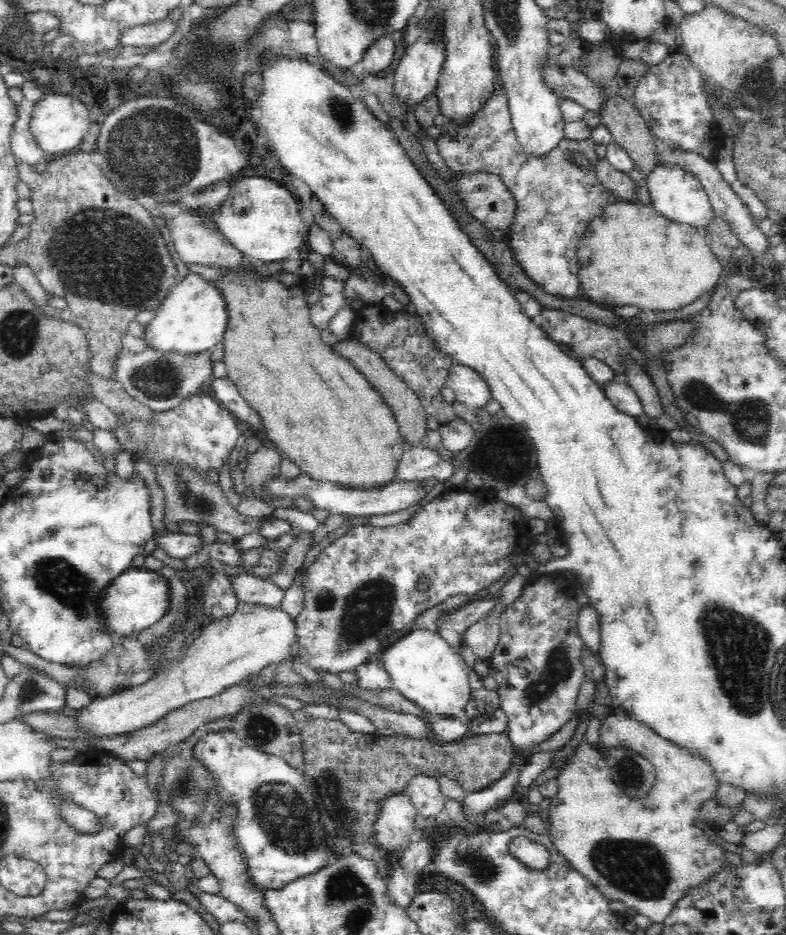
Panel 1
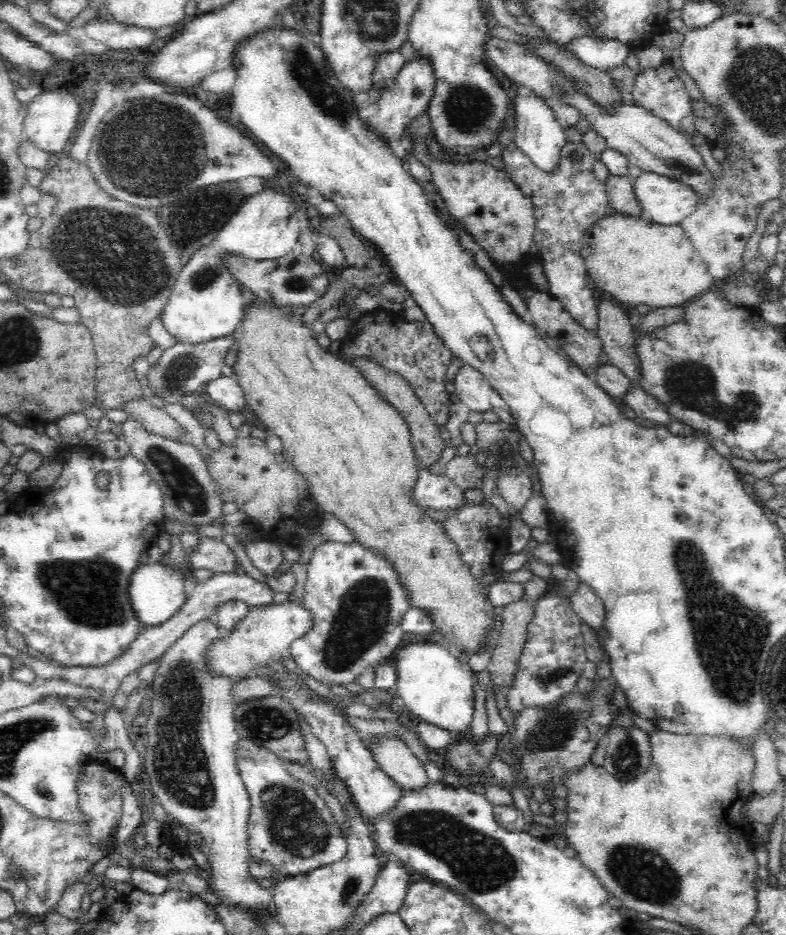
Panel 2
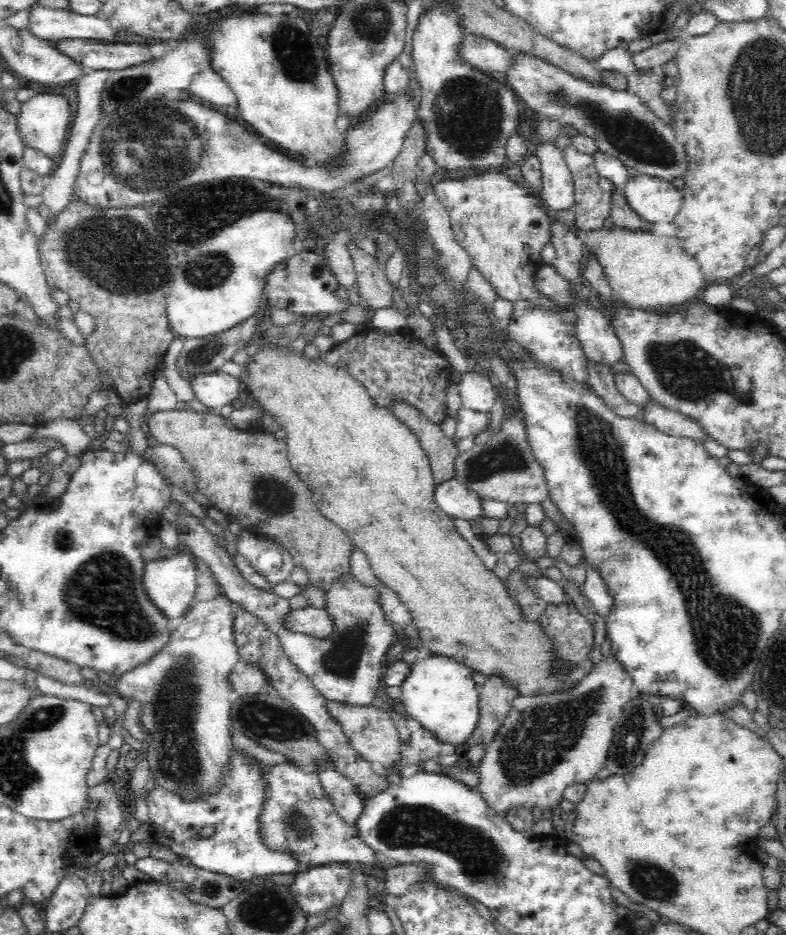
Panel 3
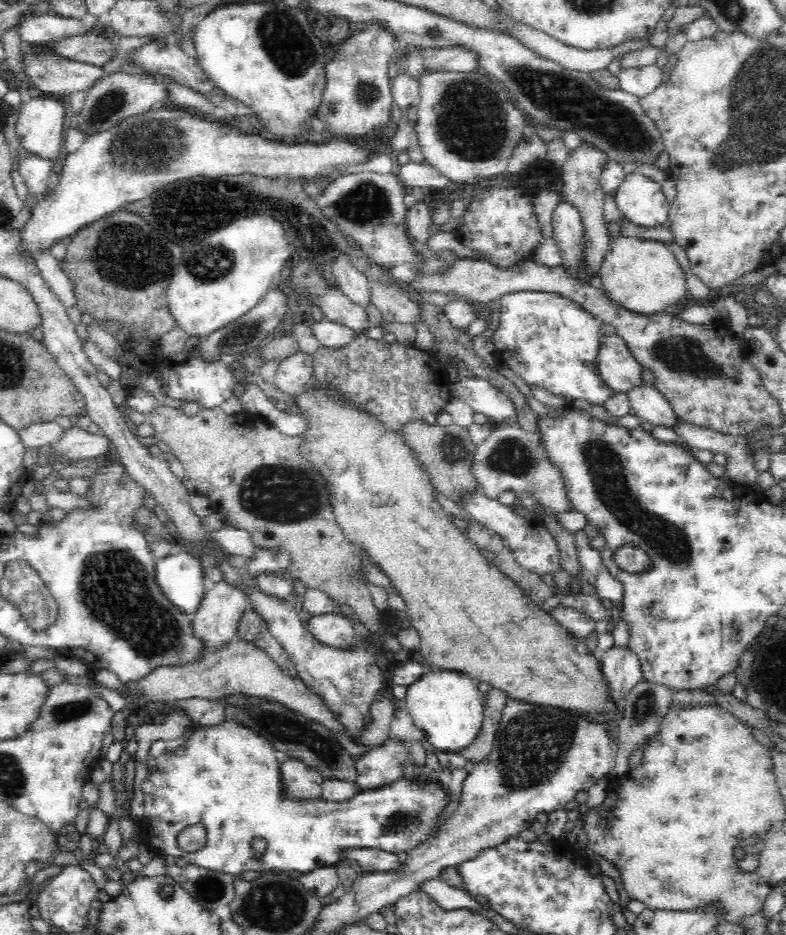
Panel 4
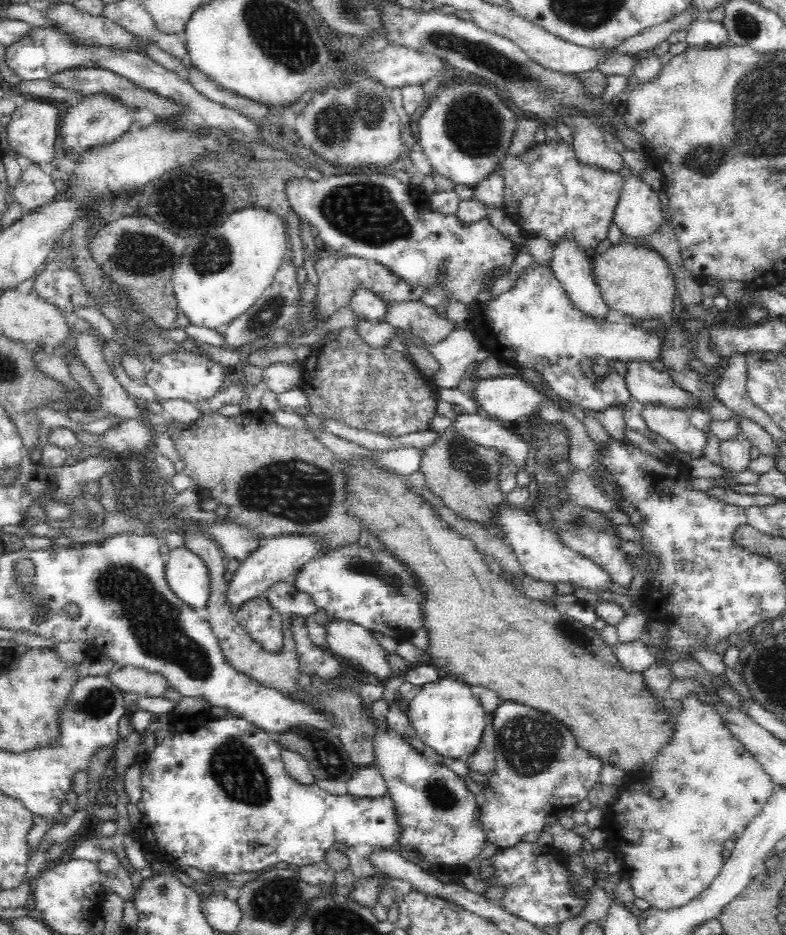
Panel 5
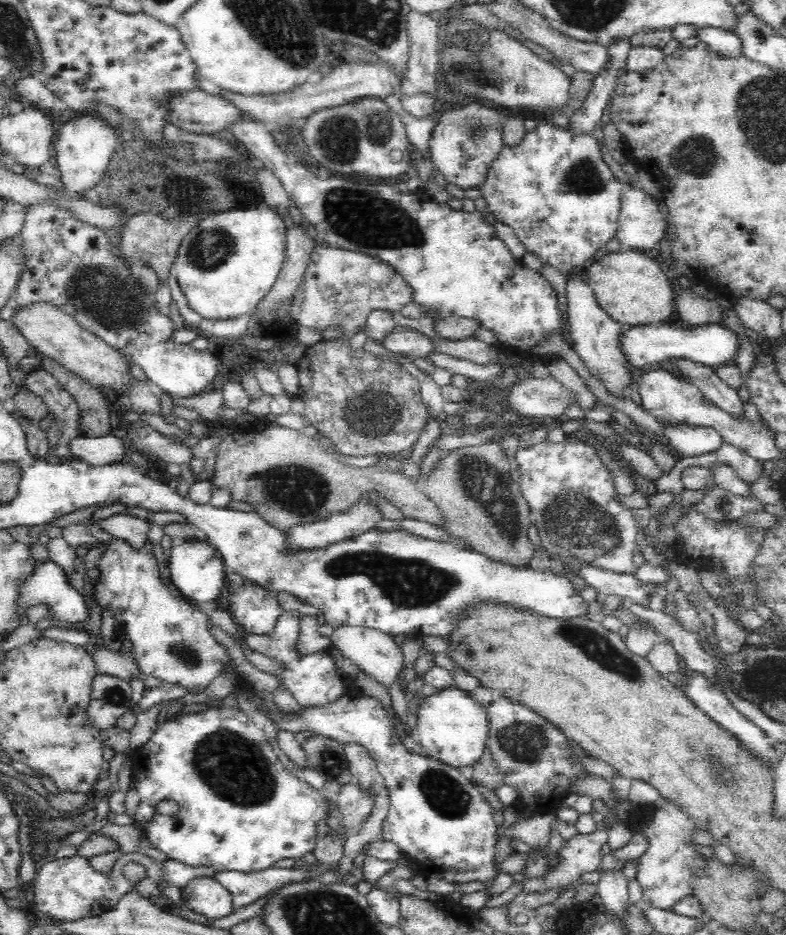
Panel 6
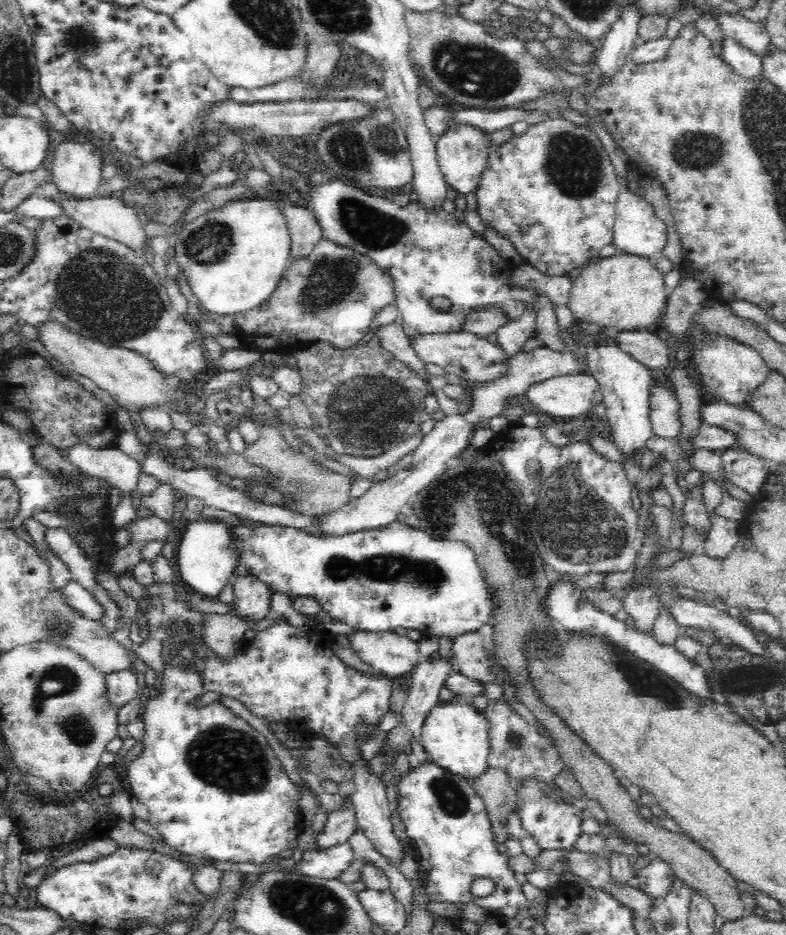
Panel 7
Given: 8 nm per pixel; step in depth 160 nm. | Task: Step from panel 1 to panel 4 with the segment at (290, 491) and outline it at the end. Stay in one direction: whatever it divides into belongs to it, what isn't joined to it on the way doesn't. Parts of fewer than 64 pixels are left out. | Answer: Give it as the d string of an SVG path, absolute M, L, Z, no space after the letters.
M481 489L476 490L470 496L462 498L462 508L467 514L483 524L487 529L495 532L500 538L504 538L509 549L514 553L515 561L524 569L538 576L554 576L556 572L564 571L558 543L552 533L536 518L524 518L518 516L510 506L504 506L498 498L488 498Z

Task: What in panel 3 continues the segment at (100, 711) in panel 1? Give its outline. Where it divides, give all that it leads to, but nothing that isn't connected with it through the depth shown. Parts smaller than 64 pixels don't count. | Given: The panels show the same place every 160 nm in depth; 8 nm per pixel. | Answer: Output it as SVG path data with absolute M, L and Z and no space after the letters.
M311 605L303 609L290 610L284 618L286 629L310 635L318 640L326 640L334 634L336 623L328 610Z

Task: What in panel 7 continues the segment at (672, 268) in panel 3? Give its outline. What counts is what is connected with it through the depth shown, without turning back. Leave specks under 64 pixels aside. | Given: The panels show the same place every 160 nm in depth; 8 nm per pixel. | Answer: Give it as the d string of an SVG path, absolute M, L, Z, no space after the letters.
M618 252L597 263L588 263L572 274L568 311L574 322L596 325L606 331L646 330L663 316L669 291L664 285L664 277L652 259Z

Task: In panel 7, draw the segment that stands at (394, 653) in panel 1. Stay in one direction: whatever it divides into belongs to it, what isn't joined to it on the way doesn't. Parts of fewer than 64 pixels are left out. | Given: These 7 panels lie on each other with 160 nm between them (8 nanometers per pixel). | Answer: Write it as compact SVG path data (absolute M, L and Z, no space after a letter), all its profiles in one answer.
M463 699L456 702L438 701L426 716L419 733L420 743L428 753L428 760L451 774L465 778L470 784L489 767L489 726L484 712L476 710Z

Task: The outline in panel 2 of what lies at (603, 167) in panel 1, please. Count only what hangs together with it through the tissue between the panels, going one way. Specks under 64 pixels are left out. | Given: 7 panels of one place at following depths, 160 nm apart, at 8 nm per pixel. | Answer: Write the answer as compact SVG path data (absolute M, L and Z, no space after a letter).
M608 176L605 182L609 206L616 214L641 218L644 215L634 196L633 183L628 176Z

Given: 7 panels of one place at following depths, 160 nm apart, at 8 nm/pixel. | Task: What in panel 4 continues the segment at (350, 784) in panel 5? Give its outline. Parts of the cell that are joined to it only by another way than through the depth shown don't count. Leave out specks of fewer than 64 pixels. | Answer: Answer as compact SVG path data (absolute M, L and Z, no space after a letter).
M388 739L355 760L357 770L353 786L358 791L382 788L401 778L401 766L410 759L408 747L398 739Z

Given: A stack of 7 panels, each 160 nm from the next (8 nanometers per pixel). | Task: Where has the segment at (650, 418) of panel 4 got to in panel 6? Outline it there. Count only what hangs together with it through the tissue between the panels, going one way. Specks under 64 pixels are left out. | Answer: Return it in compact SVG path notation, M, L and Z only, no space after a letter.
M662 426L662 432L683 458L714 455L725 443L722 435L710 427Z

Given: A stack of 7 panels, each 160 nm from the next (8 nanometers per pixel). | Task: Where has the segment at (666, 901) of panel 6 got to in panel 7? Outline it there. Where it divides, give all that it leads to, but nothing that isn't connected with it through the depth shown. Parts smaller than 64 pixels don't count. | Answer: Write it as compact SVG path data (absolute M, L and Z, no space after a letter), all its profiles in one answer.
M656 858L639 872L638 888L648 896L652 895L652 897L662 896L667 893L672 881L676 880L676 876L670 866Z

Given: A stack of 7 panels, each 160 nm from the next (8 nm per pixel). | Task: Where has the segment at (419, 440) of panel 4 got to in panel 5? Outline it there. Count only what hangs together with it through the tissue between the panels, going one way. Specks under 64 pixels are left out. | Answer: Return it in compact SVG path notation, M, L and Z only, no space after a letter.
M448 432L436 442L425 447L419 472L436 498L453 510L460 518L472 520L507 542L502 529L498 529L496 512L509 504L508 497L500 491L500 472L503 470L501 452L494 447L479 445L459 434Z

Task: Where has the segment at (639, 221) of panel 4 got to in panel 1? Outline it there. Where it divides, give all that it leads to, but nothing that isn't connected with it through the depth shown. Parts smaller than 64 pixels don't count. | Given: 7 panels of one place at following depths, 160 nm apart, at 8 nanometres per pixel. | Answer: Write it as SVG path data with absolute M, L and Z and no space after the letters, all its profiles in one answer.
M675 166L654 167L642 180L641 185L646 186L648 196L650 196L650 207L658 216L663 216L674 223L690 225L696 228L704 228L713 217L713 210L709 203L707 194L699 185L695 176L680 170Z

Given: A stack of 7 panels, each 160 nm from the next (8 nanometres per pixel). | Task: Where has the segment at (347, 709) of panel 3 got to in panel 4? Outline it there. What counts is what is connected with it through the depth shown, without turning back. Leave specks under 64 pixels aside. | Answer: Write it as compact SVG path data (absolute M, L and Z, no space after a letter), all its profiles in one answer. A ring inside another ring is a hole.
M239 636L228 639L219 647L206 647L205 656L200 660L186 664L182 668L177 666L162 666L154 669L150 674L131 682L136 688L136 696L148 702L172 702L183 698L200 697L212 702L220 702L224 695L230 693L244 693L246 696L268 698L288 707L290 710L312 719L333 732L343 732L336 718L327 710L322 699L300 678L299 675L288 675L282 671L278 663L262 650L258 645L241 640ZM380 698L374 701L370 710L371 720L366 722L366 732L360 734L360 742L363 746L380 746L391 738L391 722L394 716L394 702L388 698Z

